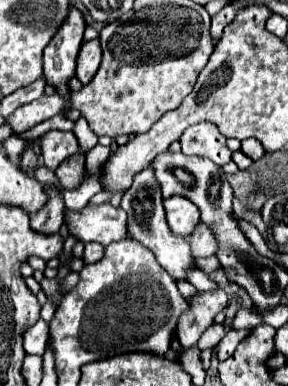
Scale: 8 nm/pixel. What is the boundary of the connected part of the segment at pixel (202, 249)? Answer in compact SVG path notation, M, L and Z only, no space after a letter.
M199 222L193 230L193 236L189 236L189 244L193 250L195 258L205 258L205 256L215 256L217 252L217 240L211 232L211 228L203 222Z

